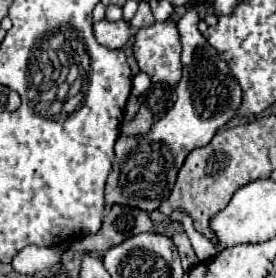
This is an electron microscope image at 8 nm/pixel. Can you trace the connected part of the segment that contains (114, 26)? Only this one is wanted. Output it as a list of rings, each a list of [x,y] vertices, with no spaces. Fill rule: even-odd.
[[[125,19],[121,21],[97,21],[93,25],[93,33],[97,37],[97,41],[109,49],[121,49],[129,37],[131,37],[131,29],[129,29],[129,23]]]

